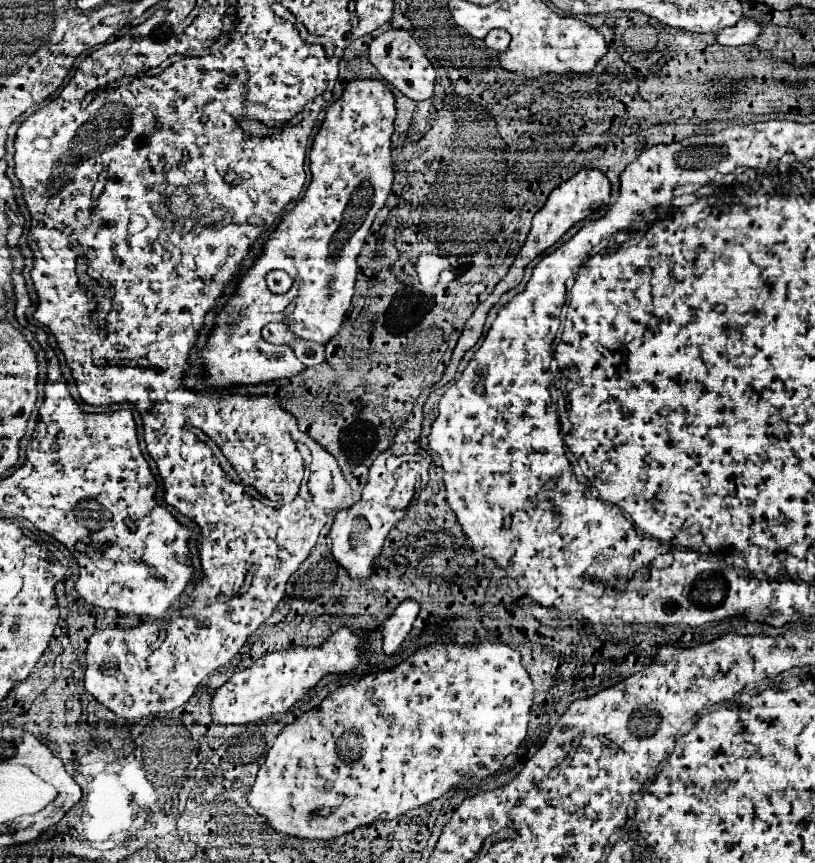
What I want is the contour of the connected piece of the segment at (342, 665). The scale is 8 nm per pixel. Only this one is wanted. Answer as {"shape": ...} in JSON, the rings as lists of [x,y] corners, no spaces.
{"shape":[[[343,627],[337,633],[331,635],[331,639],[327,643],[323,643],[321,647],[295,647],[289,651],[279,651],[279,653],[269,653],[263,655],[261,659],[257,659],[249,669],[235,673],[223,687],[219,687],[213,695],[213,705],[211,705],[211,715],[213,721],[217,723],[233,723],[233,725],[243,725],[243,723],[251,723],[257,719],[269,719],[271,715],[279,715],[285,713],[293,703],[297,703],[299,699],[303,699],[303,695],[317,685],[317,681],[329,673],[349,673],[357,667],[357,663],[361,661],[361,649],[359,645],[363,643],[363,637],[353,633],[351,629]]]}

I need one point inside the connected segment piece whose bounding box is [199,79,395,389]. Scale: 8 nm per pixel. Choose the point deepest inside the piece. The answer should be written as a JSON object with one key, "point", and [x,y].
{"point":[317,242]}

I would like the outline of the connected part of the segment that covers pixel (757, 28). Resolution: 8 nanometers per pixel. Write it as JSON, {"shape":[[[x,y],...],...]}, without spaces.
{"shape":[[[743,19],[735,27],[727,27],[719,33],[715,33],[715,39],[719,45],[725,47],[737,47],[737,45],[747,45],[753,43],[761,33],[761,25],[755,23],[753,19]]]}

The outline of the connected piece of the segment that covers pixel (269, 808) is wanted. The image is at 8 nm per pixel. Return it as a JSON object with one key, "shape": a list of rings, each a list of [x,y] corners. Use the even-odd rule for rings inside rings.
{"shape":[[[485,639],[485,641],[471,645],[471,647],[455,645],[455,643],[419,647],[413,655],[409,655],[403,663],[399,663],[393,669],[369,673],[369,675],[365,675],[349,685],[337,687],[333,693],[329,693],[319,703],[319,707],[303,713],[293,723],[285,725],[283,731],[277,735],[273,747],[269,749],[265,763],[259,769],[259,775],[257,775],[255,785],[251,789],[251,795],[249,795],[249,805],[253,809],[257,809],[263,817],[267,817],[271,827],[283,835],[295,835],[295,837],[305,837],[305,839],[323,839],[323,841],[333,839],[341,833],[349,833],[359,825],[395,819],[409,809],[431,803],[433,799],[437,799],[445,791],[449,791],[451,787],[459,787],[461,783],[471,781],[471,779],[473,781],[485,779],[487,775],[501,769],[505,757],[509,753],[515,753],[527,735],[531,705],[533,705],[533,681],[531,681],[527,669],[523,667],[521,655],[517,649],[513,649],[501,641],[493,641],[493,639]],[[323,809],[329,809],[327,817],[321,815]]]}

